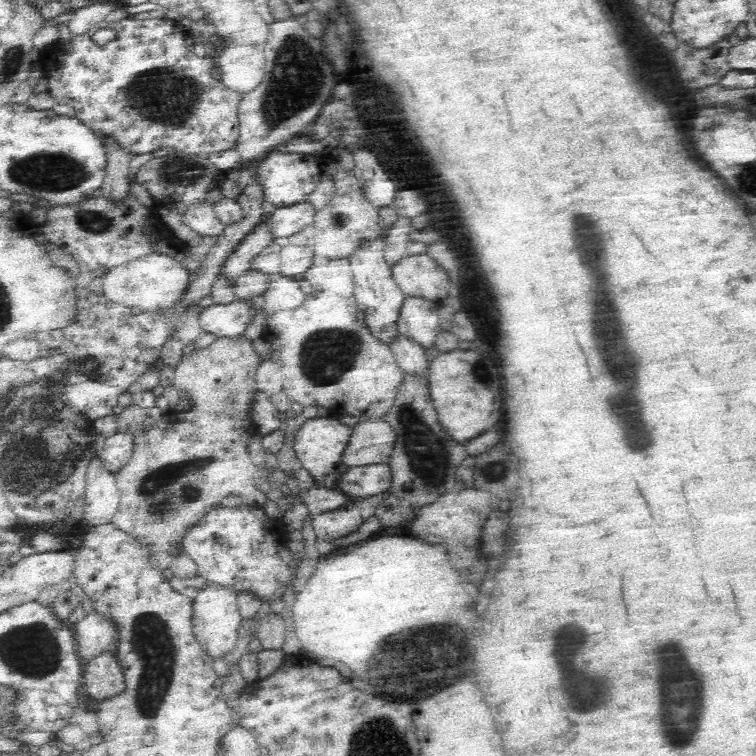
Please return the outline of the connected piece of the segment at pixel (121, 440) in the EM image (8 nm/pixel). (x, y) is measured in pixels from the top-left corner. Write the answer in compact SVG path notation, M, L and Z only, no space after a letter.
M116 432L105 438L105 445L97 452L97 458L102 463L104 470L116 474L132 454L134 435L128 432Z

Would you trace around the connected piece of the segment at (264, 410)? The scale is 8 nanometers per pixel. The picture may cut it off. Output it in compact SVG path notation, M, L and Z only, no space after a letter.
M258 394L254 398L254 410L250 411L250 416L256 426L257 439L278 432L278 430L289 428L289 424L293 422L293 420L284 418L264 394Z

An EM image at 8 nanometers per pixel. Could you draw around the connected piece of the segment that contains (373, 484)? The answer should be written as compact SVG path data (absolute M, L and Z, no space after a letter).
M388 462L352 467L332 478L336 489L351 499L385 495L393 484Z

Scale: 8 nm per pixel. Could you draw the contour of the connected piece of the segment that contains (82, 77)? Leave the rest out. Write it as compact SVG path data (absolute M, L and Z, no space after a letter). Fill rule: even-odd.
M122 12L106 22L102 48L86 48L86 52L82 48L78 52L80 48L62 48L62 42L47 44L37 53L36 64L44 72L48 96L56 106L64 104L72 108L74 118L96 132L98 138L118 144L131 156L150 155L166 146L182 156L196 157L231 149L239 135L236 106L240 96L212 78L215 61L210 49L202 49L185 29L170 32L168 28L158 24L158 13L139 19ZM111 32L118 32L118 38L107 34Z

